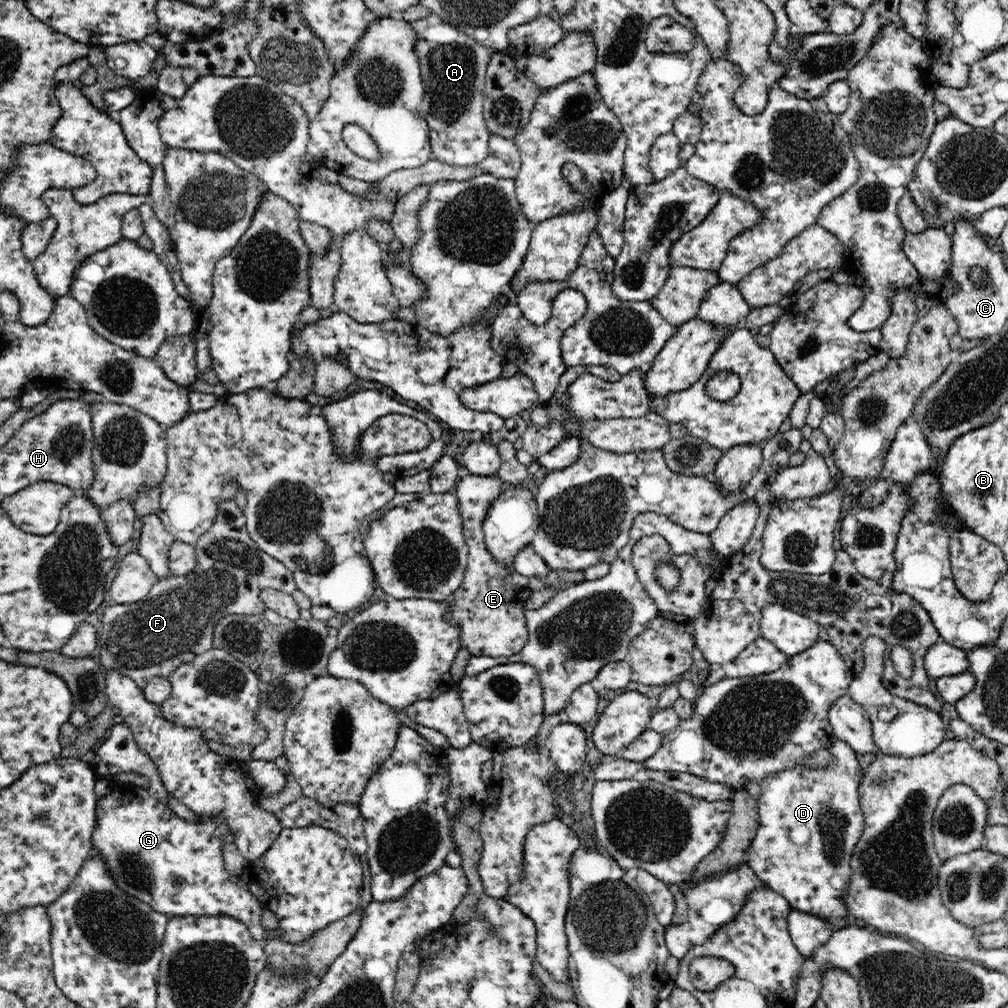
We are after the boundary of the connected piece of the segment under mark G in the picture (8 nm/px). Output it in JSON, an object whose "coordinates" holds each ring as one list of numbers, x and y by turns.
{"coordinates":[[111,779,111,791,97,799,97,825,93,830,92,844,105,862,116,886,126,894,150,905,155,912,169,918,176,916,230,916,238,920,258,941,279,938,280,928,270,931,262,924,263,908,250,893,239,875,232,875,224,867,222,838,228,832,228,823,220,817,200,816,199,821,180,818,172,809,161,803,148,790]]}

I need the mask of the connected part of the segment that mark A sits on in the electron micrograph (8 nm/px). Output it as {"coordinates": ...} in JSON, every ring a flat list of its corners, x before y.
{"coordinates":[[438,15,412,22,425,94,418,115,427,120,430,129,432,159,454,166,474,166,489,153,492,134,483,115,483,90,488,62,494,53,510,55,509,50,495,51,482,46]]}

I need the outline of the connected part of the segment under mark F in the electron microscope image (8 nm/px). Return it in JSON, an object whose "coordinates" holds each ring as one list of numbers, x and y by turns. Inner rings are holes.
{"coordinates":[[234,499,232,500,221,500,218,505,217,515,212,523,212,526,198,540,193,544,196,551,197,564,194,569,186,573,181,577,174,577,173,575,156,581,151,586,150,592,141,600,131,604,116,604,114,606,107,606,104,608,104,614,102,614,102,632,98,632,98,648,100,648,101,657,100,663,108,672,110,670,116,670,120,675,130,678,136,685,143,689,147,683,155,677,168,677,178,670,178,666,186,664,194,660,194,658,205,654,208,650,213,648,213,630,214,625,225,616,228,615,262,615,264,612,265,604,259,598,259,594,262,589,273,588,281,590,286,594,291,595,297,589,295,578,293,574,282,564,278,562,278,559,272,558,269,554,264,553,258,548,258,545,254,542,253,538,250,538,249,531,246,530,246,517,245,511,238,509,238,505]]}

